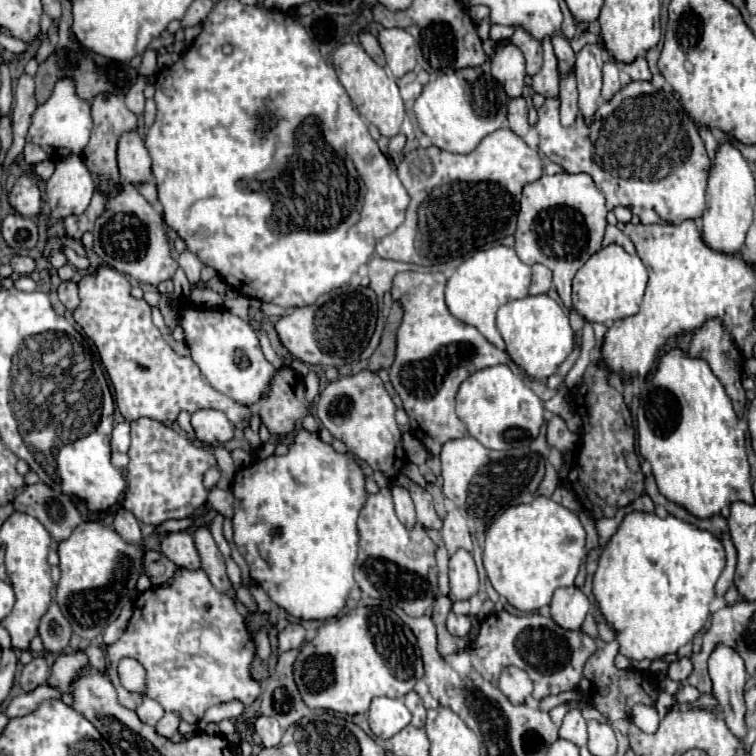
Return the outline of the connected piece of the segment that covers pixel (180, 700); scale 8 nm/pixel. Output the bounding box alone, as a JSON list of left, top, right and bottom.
[106,568,260,724]

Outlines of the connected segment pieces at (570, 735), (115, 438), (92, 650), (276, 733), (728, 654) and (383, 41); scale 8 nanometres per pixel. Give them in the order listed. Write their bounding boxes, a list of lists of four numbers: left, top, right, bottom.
[[560,708,588,748],[112,422,130,452],[84,646,108,672],[254,716,282,748],[708,644,746,736],[378,28,416,78]]

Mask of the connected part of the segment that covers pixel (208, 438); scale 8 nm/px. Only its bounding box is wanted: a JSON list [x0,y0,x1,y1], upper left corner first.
[192,410,234,444]

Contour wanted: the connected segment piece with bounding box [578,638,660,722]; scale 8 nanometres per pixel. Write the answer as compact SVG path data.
M596 640L598 642L598 650L588 658L586 666L584 666L584 674L582 680L578 684L578 692L582 698L586 698L590 702L590 706L594 706L608 722L616 722L616 720L624 720L630 718L632 708L636 704L646 704L646 706L656 706L658 700L658 686L652 682L652 674L650 672L640 672L640 670L620 670L614 664L614 658L618 654L620 644L616 640L612 642L604 642L604 640Z

